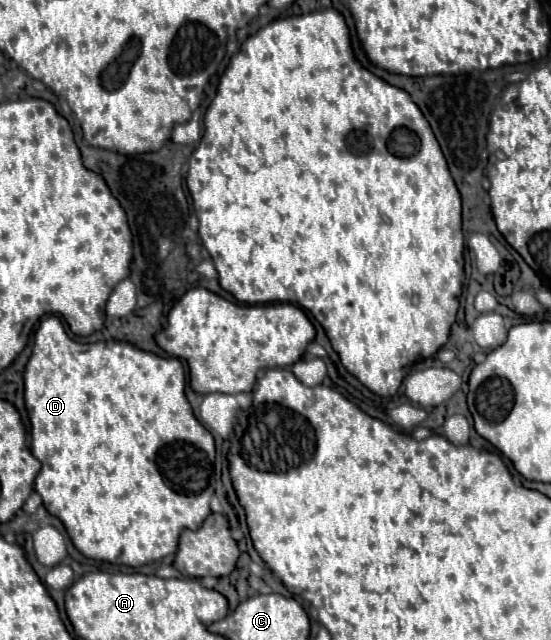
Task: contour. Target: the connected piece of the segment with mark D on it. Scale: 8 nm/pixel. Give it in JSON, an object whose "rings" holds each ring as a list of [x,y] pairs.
{"rings":[[[51,315],[41,321],[37,333],[35,333],[35,347],[29,357],[29,363],[23,373],[25,381],[25,407],[29,413],[31,423],[31,453],[41,461],[41,471],[35,479],[35,491],[41,495],[45,509],[59,517],[73,541],[73,545],[91,559],[97,561],[109,561],[117,565],[129,565],[129,567],[141,567],[145,563],[153,563],[163,559],[165,555],[173,555],[177,551],[177,539],[183,529],[199,529],[207,515],[211,513],[209,501],[213,495],[211,487],[211,473],[213,473],[213,461],[215,461],[215,441],[213,435],[195,419],[189,401],[185,399],[185,371],[179,359],[175,357],[157,357],[153,353],[145,353],[141,349],[135,349],[129,343],[121,341],[99,341],[91,345],[75,343],[67,337],[59,317]]]}

